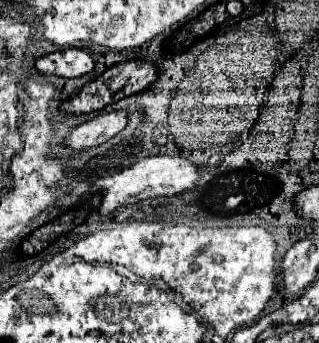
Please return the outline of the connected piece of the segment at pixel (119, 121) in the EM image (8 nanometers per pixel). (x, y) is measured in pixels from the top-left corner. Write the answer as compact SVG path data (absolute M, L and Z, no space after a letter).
M124 111L102 113L102 115L94 117L92 121L86 121L82 125L78 125L76 129L72 129L68 133L68 137L64 137L62 145L70 147L74 151L96 147L96 145L108 141L110 137L114 137L116 133L120 133L126 127L126 121L128 121L128 117Z

